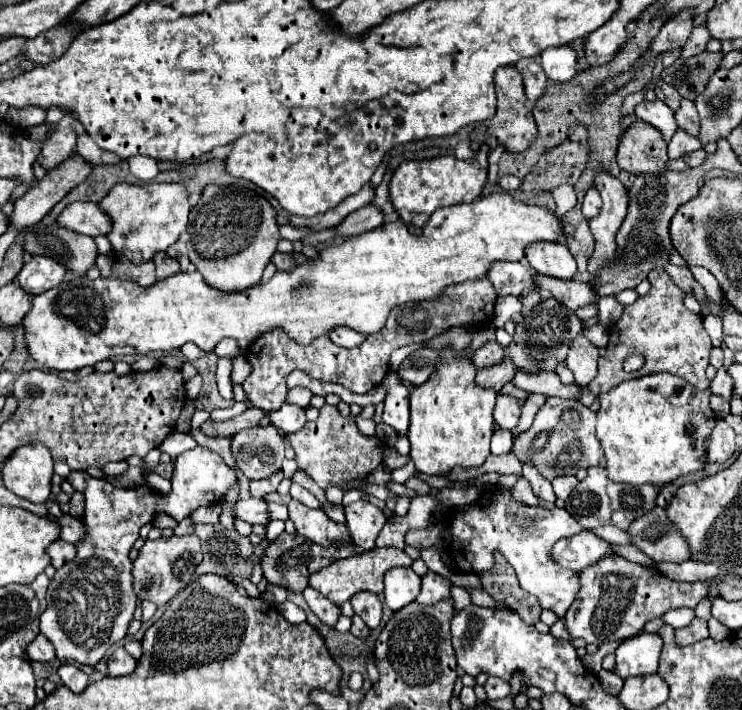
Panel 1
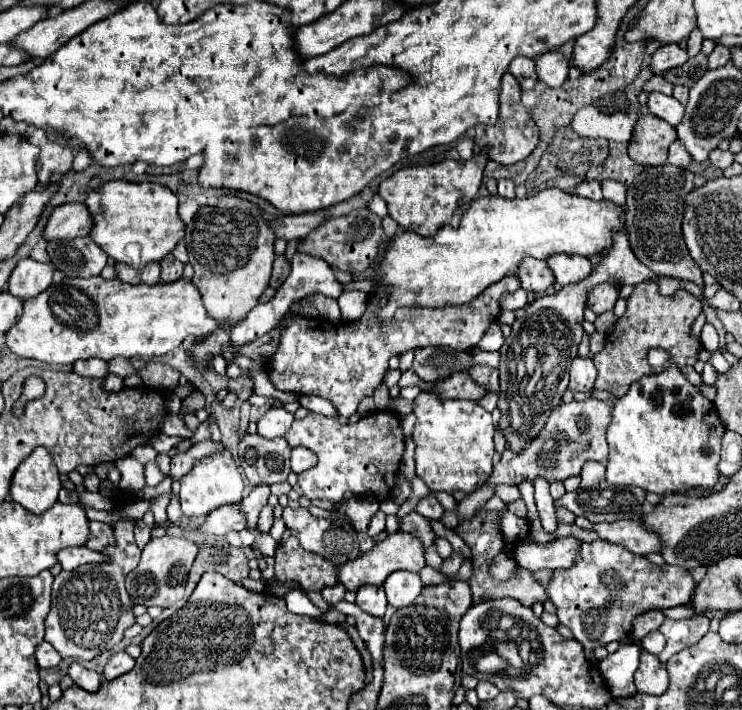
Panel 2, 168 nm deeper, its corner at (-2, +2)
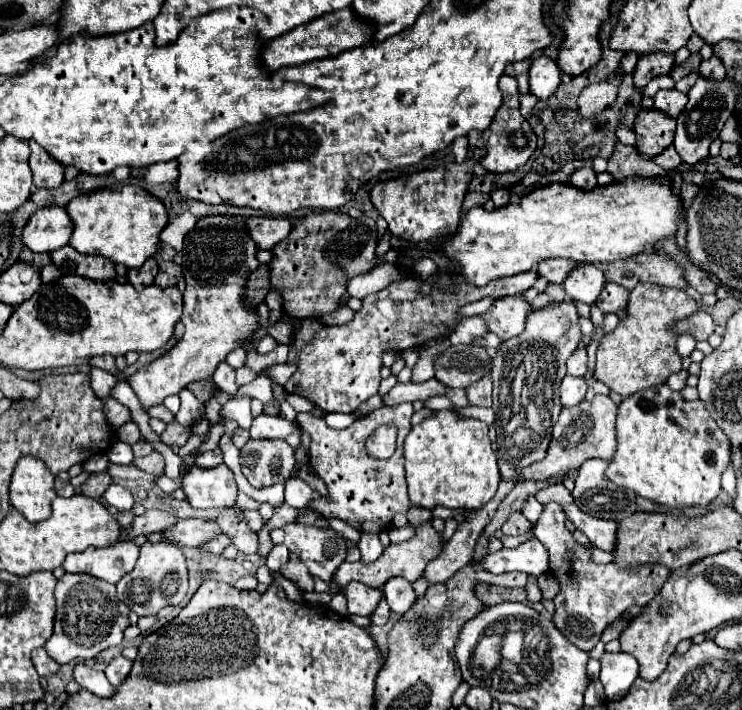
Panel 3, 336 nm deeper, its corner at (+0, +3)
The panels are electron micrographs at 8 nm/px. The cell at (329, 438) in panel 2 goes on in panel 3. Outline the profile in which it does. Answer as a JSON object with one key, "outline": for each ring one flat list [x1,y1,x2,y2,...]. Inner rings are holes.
{"outline":[[412,404,380,406,378,410,354,420,352,426,342,428,342,430,330,428,324,418,318,418,310,412,300,412,296,418,296,424,302,432,308,432,312,438,308,464,324,480,328,494,330,494,330,500,324,500,324,498,312,500,304,509,307,512,318,512,322,518,324,516,342,518,344,522,348,522,360,532,386,530,394,514,406,512,410,504,408,490,406,490,406,478,404,478,404,438,410,432,412,412,414,412],[382,424,390,424,398,430,396,452,386,460,372,458,366,452,366,440]]}

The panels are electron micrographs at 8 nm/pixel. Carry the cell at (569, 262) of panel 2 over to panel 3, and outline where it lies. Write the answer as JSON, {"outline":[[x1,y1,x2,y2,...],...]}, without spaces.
{"outline":[[576,264,568,272,568,278,564,280,562,286,568,298,576,302,594,304,604,284,606,280,602,270,598,270,598,264]]}

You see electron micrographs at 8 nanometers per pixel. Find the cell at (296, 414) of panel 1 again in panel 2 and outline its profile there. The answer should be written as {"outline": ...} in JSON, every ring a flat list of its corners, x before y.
{"outline":[[268,409,264,413,264,417,258,421,258,435,266,437,266,439,274,439,274,437,284,437,286,431,290,429,294,421,294,415,288,413,286,409]]}

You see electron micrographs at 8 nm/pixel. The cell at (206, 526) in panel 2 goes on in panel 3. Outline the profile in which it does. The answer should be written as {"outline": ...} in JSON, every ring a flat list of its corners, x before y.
{"outline":[[200,518,178,520,178,524,164,530,166,542,174,542,180,546,196,546,196,548,208,544,220,534,222,530,216,520,200,520]]}

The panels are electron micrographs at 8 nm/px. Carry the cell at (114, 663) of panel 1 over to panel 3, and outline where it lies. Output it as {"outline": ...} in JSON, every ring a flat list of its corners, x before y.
{"outline":[[120,654,120,656,112,658,112,662,106,666,104,674,106,674,106,678,110,680,112,686,120,686,122,680,128,676,130,668,132,668,132,660,128,660,128,658,124,658,124,656]]}

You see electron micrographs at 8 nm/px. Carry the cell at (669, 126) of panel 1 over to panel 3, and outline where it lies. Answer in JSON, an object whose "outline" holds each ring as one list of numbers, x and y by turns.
{"outline":[[660,90,656,96,654,96,654,106,660,110,660,112,664,112,664,114,668,114,670,118,676,118,682,110,684,110,684,106,686,106,686,94,682,94,682,92,678,92,678,90]]}

